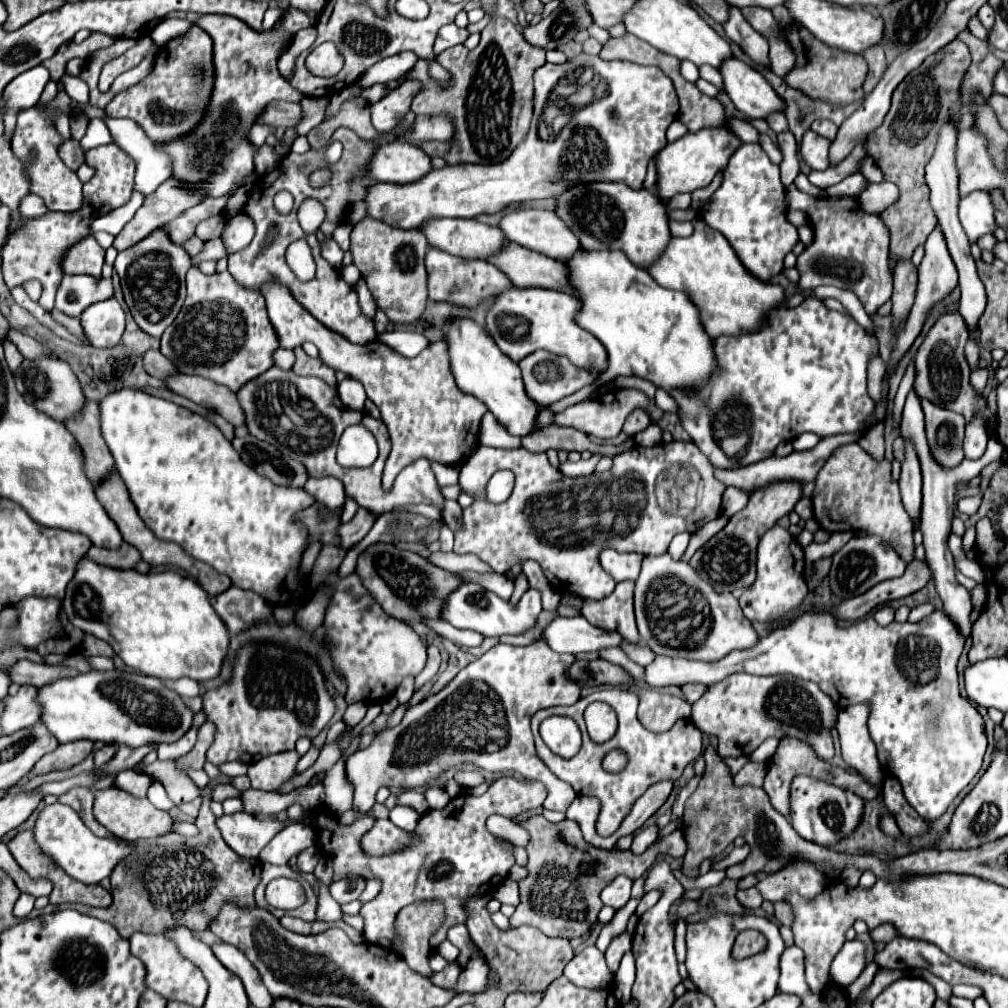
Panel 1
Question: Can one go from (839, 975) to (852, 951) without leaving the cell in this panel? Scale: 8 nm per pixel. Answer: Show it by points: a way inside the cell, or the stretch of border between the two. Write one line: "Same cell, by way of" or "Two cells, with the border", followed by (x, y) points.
Same cell, by way of (845, 962)

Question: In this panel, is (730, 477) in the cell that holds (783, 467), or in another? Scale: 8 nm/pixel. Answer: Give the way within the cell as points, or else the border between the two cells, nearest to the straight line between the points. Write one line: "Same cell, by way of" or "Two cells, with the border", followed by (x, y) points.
Same cell, by way of (756, 469)

